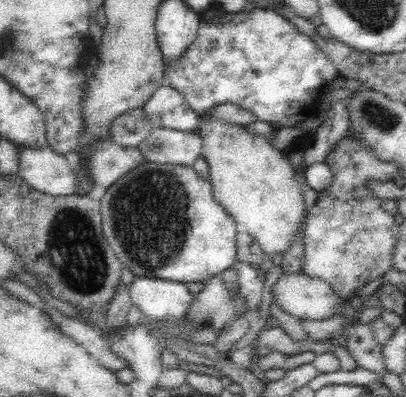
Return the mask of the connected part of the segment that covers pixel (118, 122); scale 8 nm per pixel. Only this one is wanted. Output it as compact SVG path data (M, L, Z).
M144 108L131 109L113 119L109 137L123 147L138 147L155 127Z

